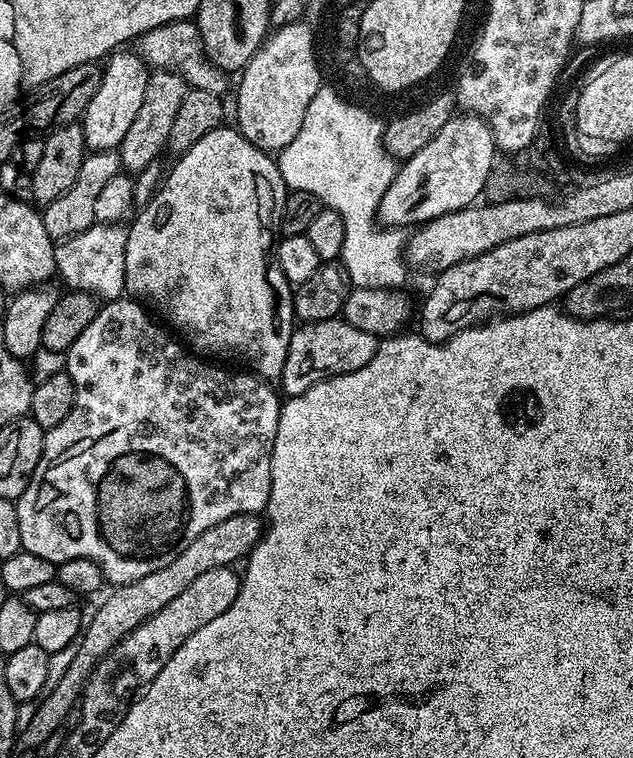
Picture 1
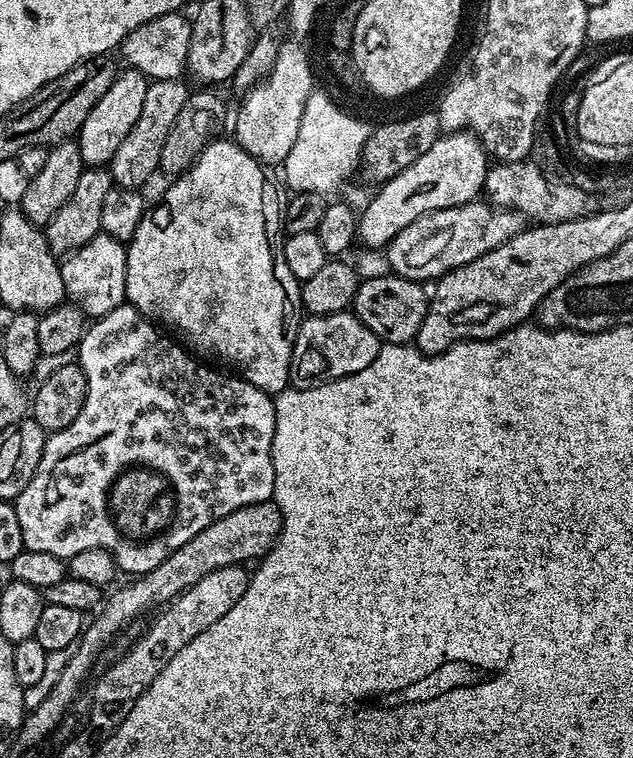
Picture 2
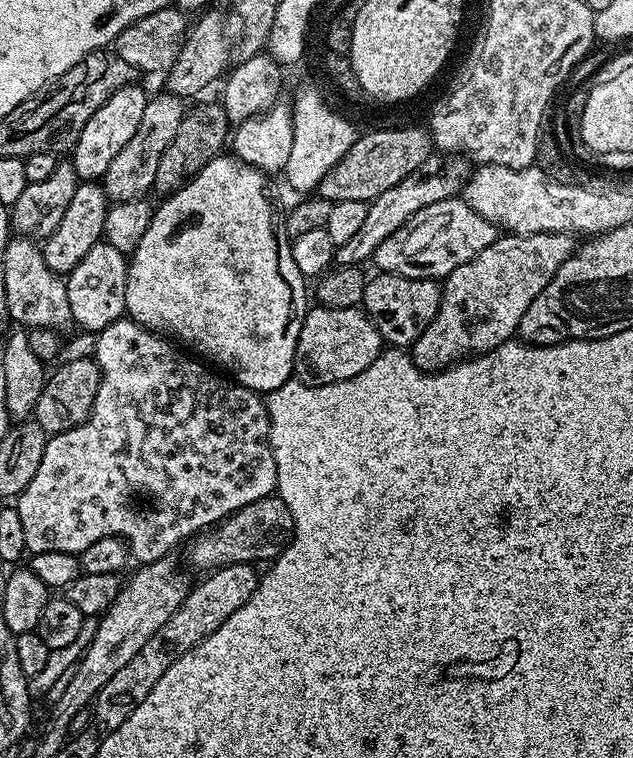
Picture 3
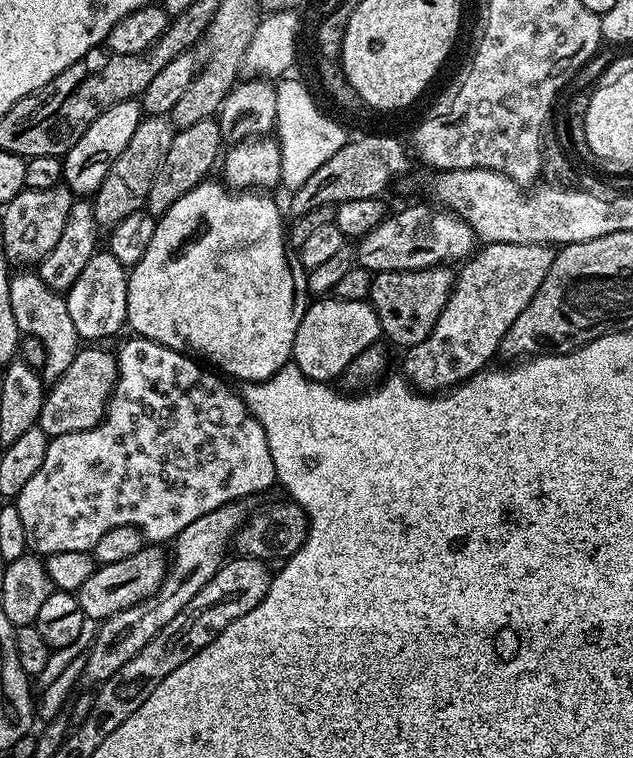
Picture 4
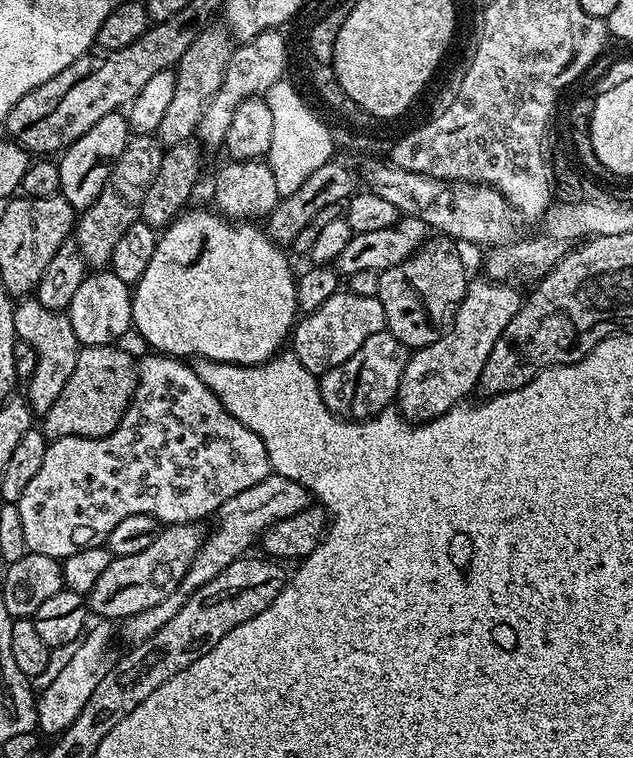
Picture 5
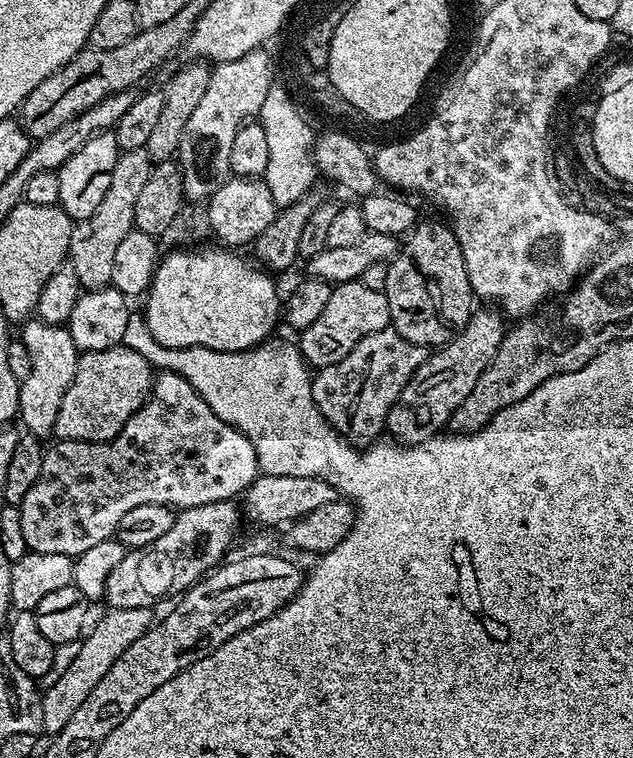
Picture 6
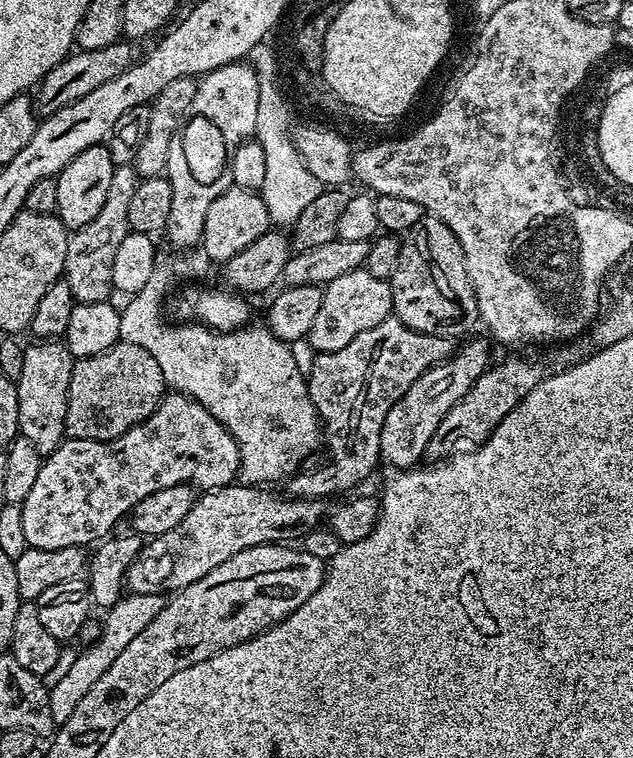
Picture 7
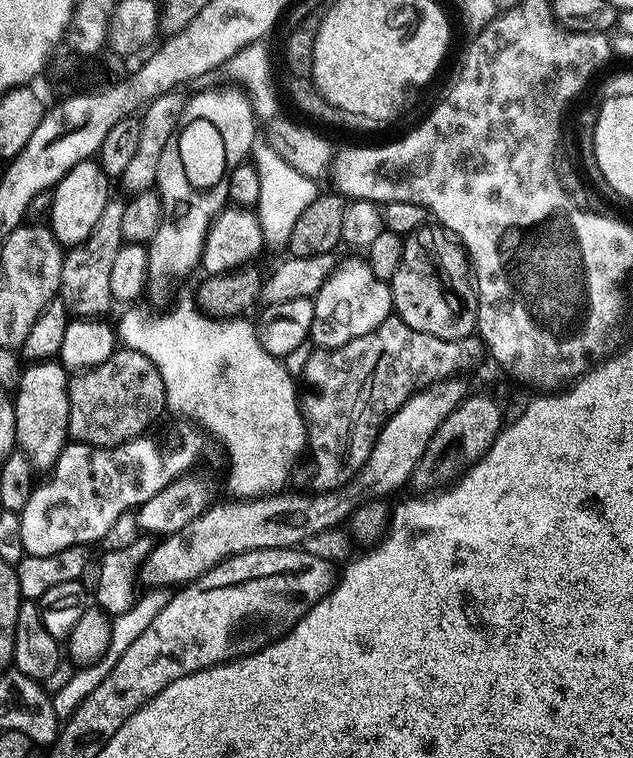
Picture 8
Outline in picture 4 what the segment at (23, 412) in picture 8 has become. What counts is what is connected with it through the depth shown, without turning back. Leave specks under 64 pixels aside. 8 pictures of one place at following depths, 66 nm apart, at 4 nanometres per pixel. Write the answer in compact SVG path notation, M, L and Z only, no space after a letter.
M20 270L10 282L10 307L14 309L14 322L25 336L39 338L46 346L46 366L42 370L45 381L53 382L66 374L70 362L74 362L76 353L82 347L78 330L74 330L74 321L68 313L68 301L59 292L46 286L42 278L32 270Z

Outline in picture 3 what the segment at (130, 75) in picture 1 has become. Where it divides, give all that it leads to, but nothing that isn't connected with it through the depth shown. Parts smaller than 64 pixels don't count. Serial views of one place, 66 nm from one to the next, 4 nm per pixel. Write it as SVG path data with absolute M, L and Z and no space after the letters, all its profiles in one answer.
M133 82L110 94L110 98L106 98L106 102L102 102L102 106L94 110L90 122L82 126L82 134L78 134L78 142L70 153L70 163L81 181L96 182L104 177L106 170L110 170L110 162L114 162L118 155L118 150L122 150L122 146L130 142L134 130L138 130L150 99L149 93L144 93L138 85L139 83Z

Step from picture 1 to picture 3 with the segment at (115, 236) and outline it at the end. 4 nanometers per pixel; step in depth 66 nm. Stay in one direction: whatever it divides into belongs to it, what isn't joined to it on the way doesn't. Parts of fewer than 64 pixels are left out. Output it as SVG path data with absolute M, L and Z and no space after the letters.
M105 242L90 247L71 273L66 276L70 294L70 314L73 321L81 324L89 334L102 331L110 322L125 315L126 286L128 285L129 261L126 256Z

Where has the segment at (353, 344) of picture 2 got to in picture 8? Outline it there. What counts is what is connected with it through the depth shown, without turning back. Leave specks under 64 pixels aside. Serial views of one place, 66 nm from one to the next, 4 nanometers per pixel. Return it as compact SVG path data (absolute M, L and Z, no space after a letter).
M387 280L380 284L330 284L325 281L314 297L311 343L321 348L337 348L362 334L370 334L370 330L393 315L392 289L384 292L388 284Z

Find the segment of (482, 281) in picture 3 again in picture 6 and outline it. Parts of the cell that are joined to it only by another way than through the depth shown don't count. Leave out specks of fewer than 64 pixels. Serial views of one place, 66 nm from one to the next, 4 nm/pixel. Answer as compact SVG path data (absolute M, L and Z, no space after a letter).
M484 306L481 312L480 309L473 311L472 319L469 320L467 326L453 340L437 347L429 355L428 359L422 362L422 366L418 366L418 370L414 375L408 379L402 394L398 394L398 398L394 402L386 421L386 432L392 435L389 437L395 443L407 446L410 444L421 444L429 440L431 436L437 435L443 429L440 427L455 412L459 413L463 409L466 402L466 394L470 394L470 390L474 390L474 382L478 382L478 378L482 378L482 370L486 370L486 366L490 366L490 362L502 342L505 331L506 320L499 311L493 310L488 306Z

